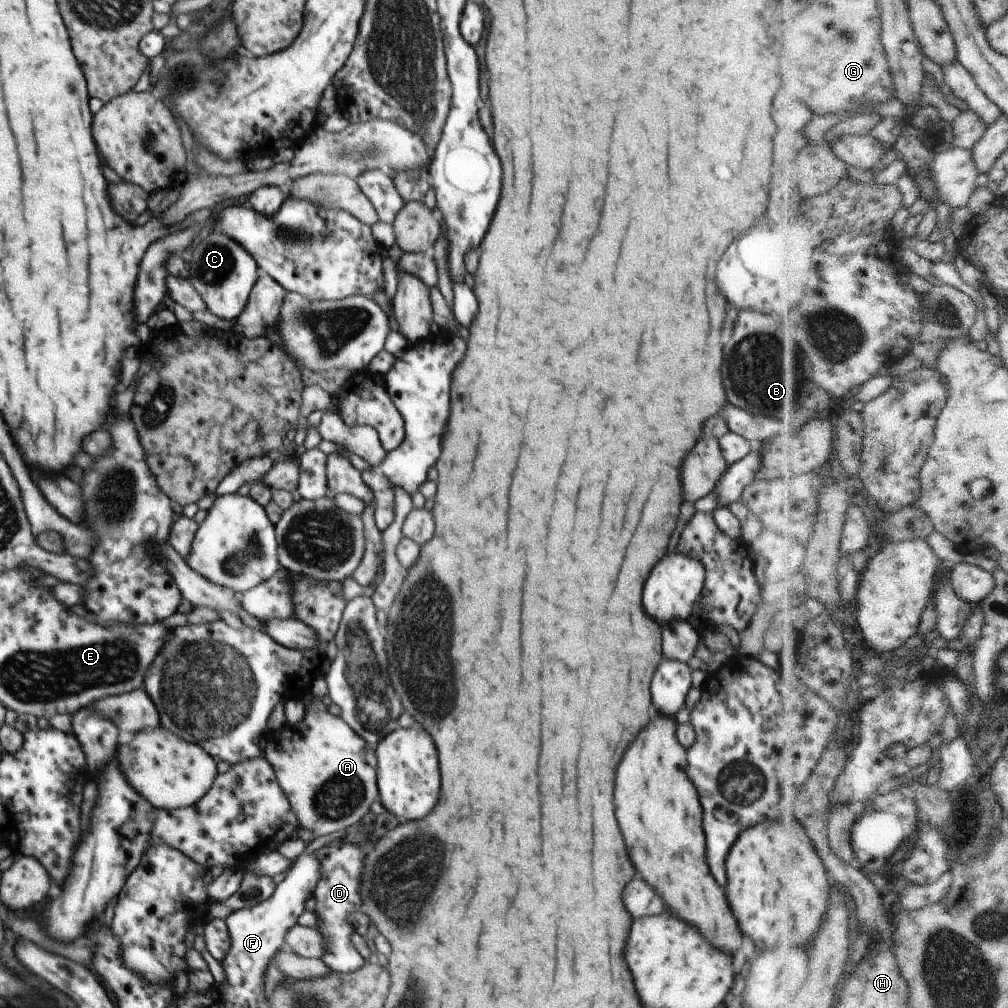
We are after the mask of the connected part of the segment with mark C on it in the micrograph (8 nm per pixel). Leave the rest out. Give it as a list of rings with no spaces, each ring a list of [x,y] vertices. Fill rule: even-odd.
[[[209,233],[201,240],[192,252],[188,270],[190,284],[201,294],[206,308],[222,320],[236,320],[242,314],[261,273],[257,262],[244,247],[224,233]]]

